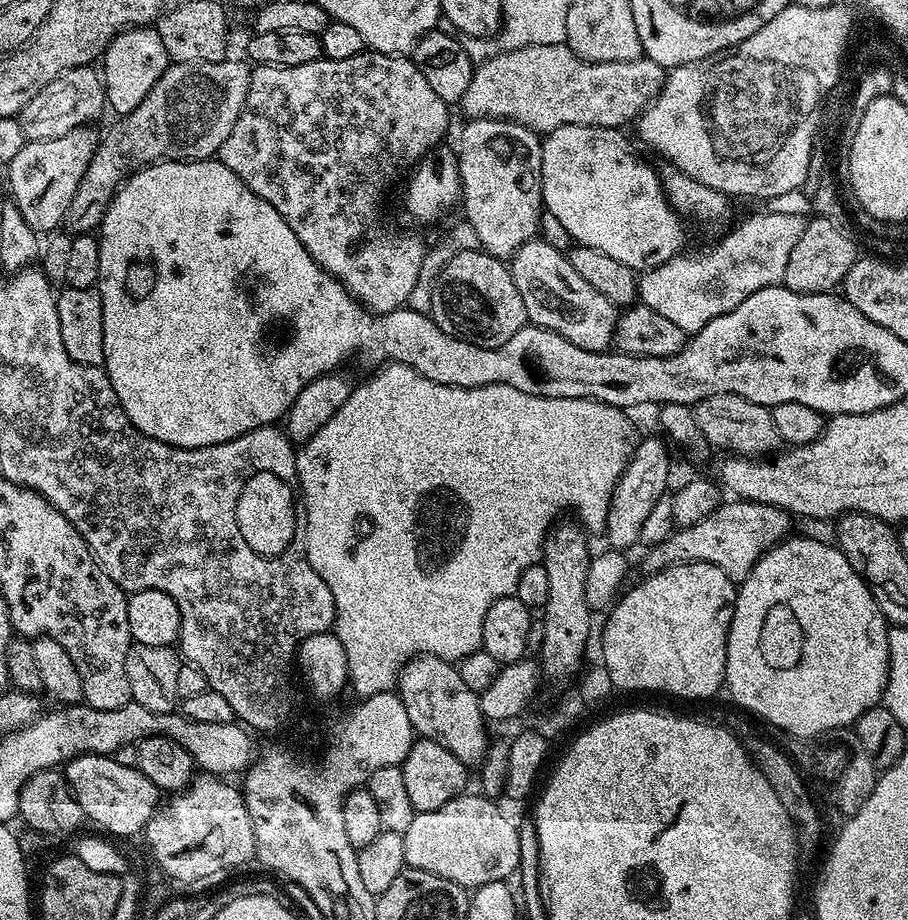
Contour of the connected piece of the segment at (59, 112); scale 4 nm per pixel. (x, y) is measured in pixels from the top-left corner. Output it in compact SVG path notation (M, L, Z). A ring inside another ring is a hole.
M85 66L71 68L62 73L50 86L46 86L30 102L26 102L24 109L20 111L20 129L28 140L49 140L50 138L62 138L62 134L70 134L70 130L91 125L91 120L100 116L104 108L105 81L95 67Z

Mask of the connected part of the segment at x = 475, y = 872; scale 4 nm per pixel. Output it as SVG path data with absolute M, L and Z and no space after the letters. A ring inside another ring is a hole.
M483 794L455 796L446 806L429 812L417 812L414 822L404 831L406 842L406 865L418 870L426 870L430 874L438 874L438 878L446 878L450 882L460 884L466 890L475 890L483 884L507 881L508 875L515 873L520 866L520 851L518 850L517 825L508 821L508 816L499 808L499 803L493 802Z

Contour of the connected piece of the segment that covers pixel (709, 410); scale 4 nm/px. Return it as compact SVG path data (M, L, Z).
M714 394L710 398L702 398L691 411L705 441L721 448L724 454L768 458L781 447L782 441L778 430L774 430L771 411L765 405L750 402L738 394Z

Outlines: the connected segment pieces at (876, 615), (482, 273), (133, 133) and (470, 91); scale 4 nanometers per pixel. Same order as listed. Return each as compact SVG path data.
M789 535L787 540L776 544L750 570L750 574L739 581L736 593L736 605L728 631L728 645L726 646L726 674L724 683L726 692L732 695L736 704L741 704L748 712L761 716L768 724L781 728L792 738L805 736L819 736L821 732L833 732L836 728L848 728L855 725L856 719L866 710L877 707L884 695L884 688L888 685L888 619L882 614L874 594L868 589L864 577L850 566L846 554L842 554L835 543L815 540L812 536Z
M465 250L444 264L432 286L432 321L453 341L497 348L529 323L509 265L483 250Z
M225 58L216 64L169 63L162 78L158 78L158 82L143 93L145 96L105 136L99 137L94 158L90 158L90 166L86 166L86 174L82 174L82 182L78 190L74 190L74 198L68 207L66 224L73 233L88 234L99 225L117 188L133 172L139 172L148 164L158 164L161 160L211 160L219 153L222 142L226 142L226 138L230 138L230 130L234 130L234 122L238 122L252 77L252 68L243 59L232 59Z
M567 43L535 44L509 52L500 50L477 63L459 107L464 108L465 117L512 120L537 134L547 134L562 126L623 129L656 99L665 75L663 66L647 58L591 64L580 60Z

